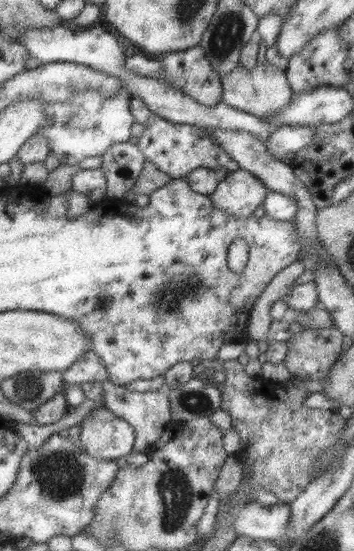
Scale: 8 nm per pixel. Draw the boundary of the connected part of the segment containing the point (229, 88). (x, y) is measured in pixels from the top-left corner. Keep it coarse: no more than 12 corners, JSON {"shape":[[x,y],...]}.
{"shape":[[238,63],[220,102],[263,119],[293,94],[285,71]]}

